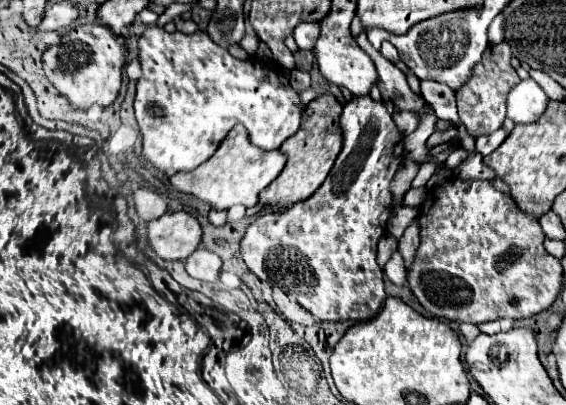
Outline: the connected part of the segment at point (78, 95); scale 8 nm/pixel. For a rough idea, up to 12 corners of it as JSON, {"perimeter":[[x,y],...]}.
{"perimeter":[[98,25],[44,51],[76,109],[114,103],[126,47]]}

